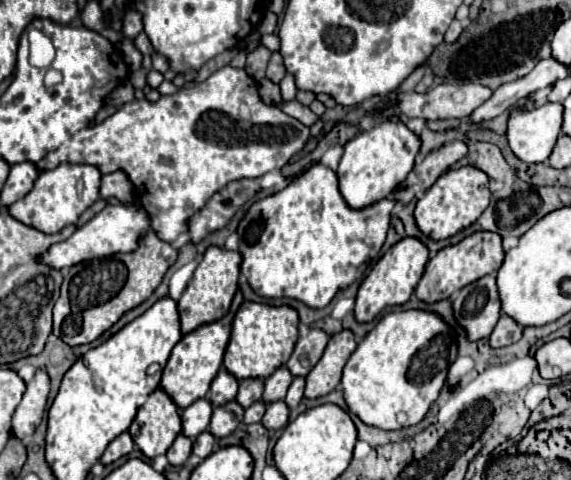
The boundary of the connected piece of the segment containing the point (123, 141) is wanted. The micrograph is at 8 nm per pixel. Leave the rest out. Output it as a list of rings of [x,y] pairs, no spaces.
[[[220,68],[194,88],[182,88],[170,96],[150,102],[146,98],[122,104],[104,122],[84,128],[72,136],[68,144],[46,154],[36,168],[54,170],[60,164],[92,164],[102,174],[124,172],[138,192],[138,204],[150,214],[152,230],[166,240],[174,242],[188,230],[188,222],[196,210],[202,210],[208,198],[222,190],[228,182],[240,178],[260,178],[268,172],[282,168],[310,138],[308,126],[286,116],[280,108],[266,106],[258,96],[256,80],[246,74],[244,68]]]

